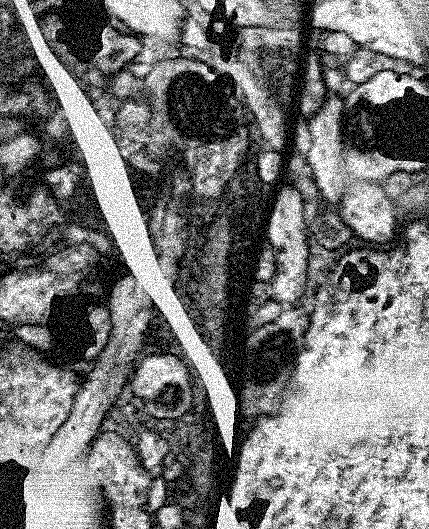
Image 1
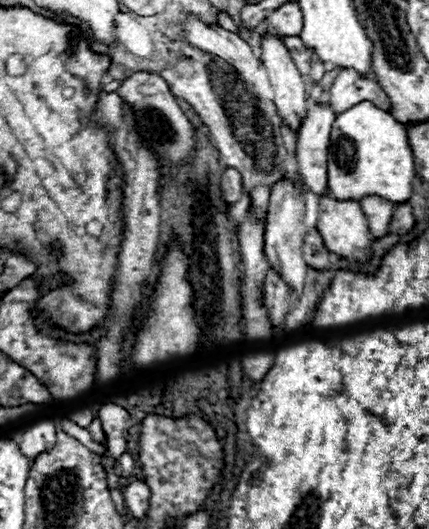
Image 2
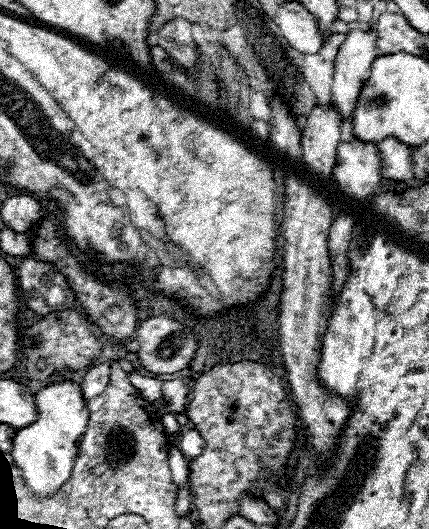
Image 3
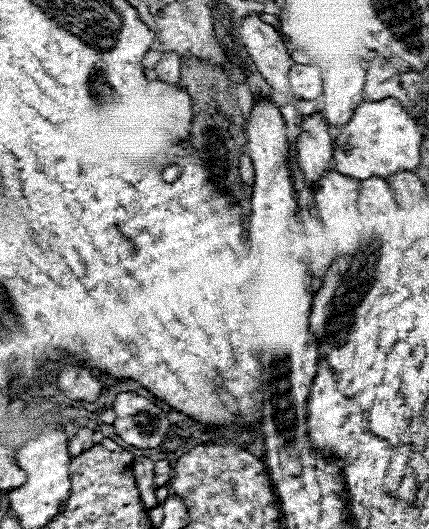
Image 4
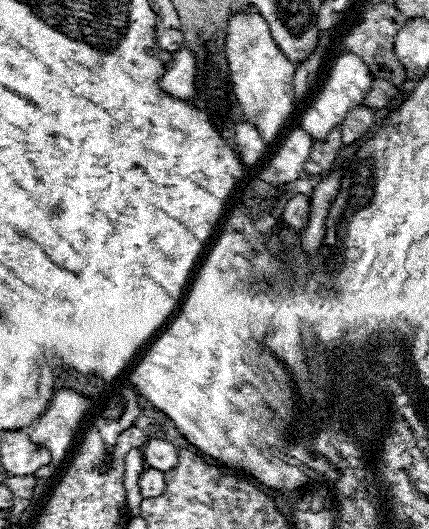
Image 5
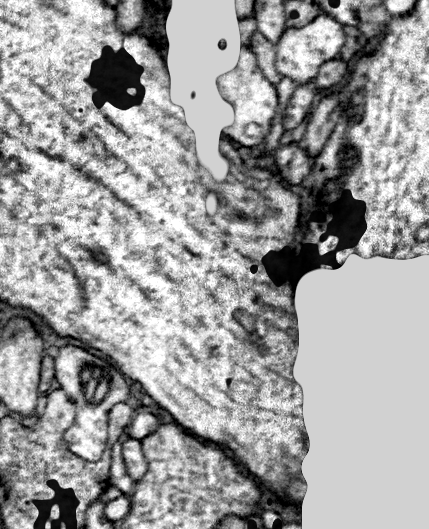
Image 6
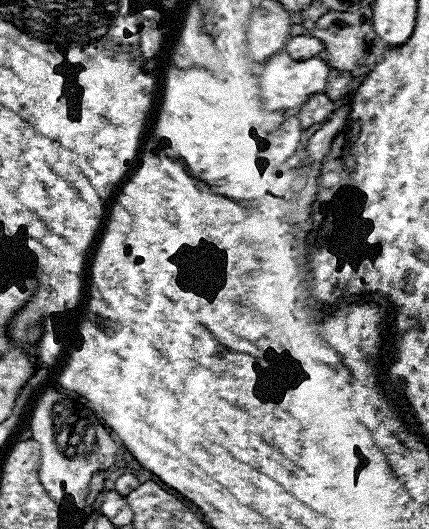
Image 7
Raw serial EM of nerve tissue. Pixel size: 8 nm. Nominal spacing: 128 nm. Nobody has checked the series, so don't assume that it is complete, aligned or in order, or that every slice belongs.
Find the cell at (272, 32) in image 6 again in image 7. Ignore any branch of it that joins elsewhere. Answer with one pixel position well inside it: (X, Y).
(269, 32)

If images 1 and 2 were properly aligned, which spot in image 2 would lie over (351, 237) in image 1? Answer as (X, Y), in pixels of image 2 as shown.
(345, 276)

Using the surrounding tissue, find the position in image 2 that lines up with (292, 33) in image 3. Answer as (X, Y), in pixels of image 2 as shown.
(257, 84)

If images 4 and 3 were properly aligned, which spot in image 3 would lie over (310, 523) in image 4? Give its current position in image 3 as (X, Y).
(328, 447)

